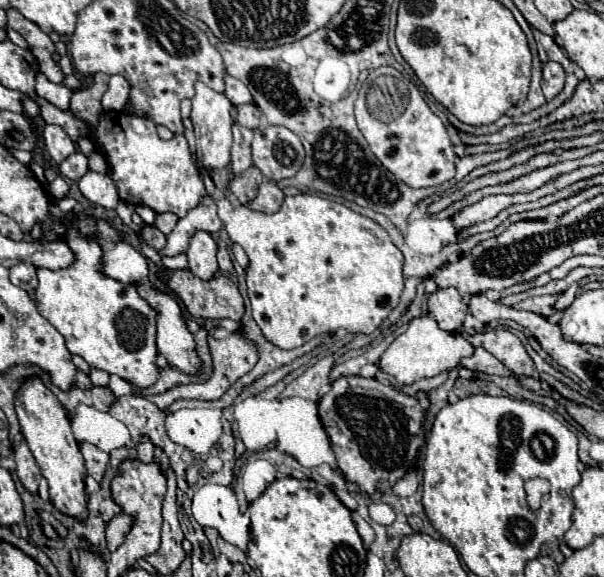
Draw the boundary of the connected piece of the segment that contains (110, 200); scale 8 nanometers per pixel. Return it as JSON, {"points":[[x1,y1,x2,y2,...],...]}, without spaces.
{"points":[[89,170,79,180,79,190,87,200,91,200,93,204,99,204,103,208,115,208,119,204,117,188,107,174,99,174,99,172]]}

